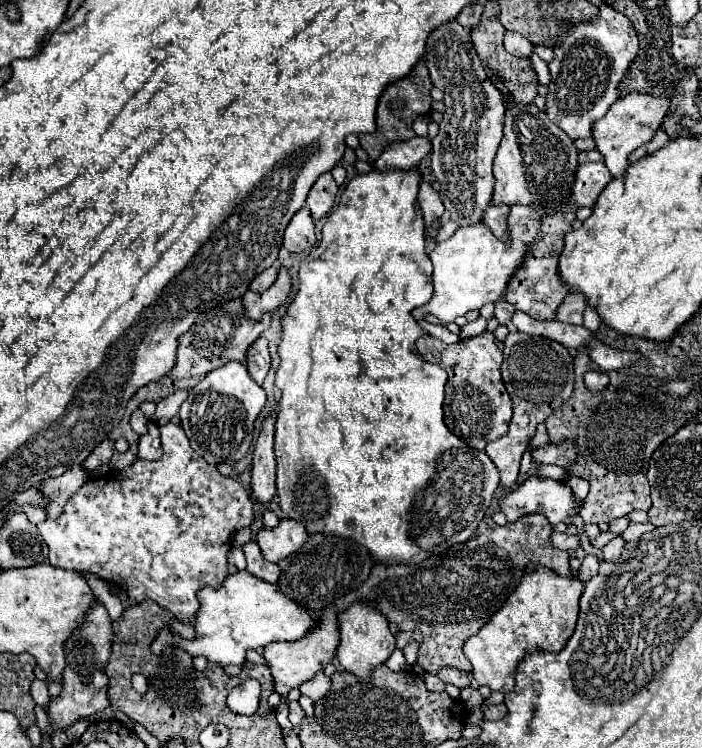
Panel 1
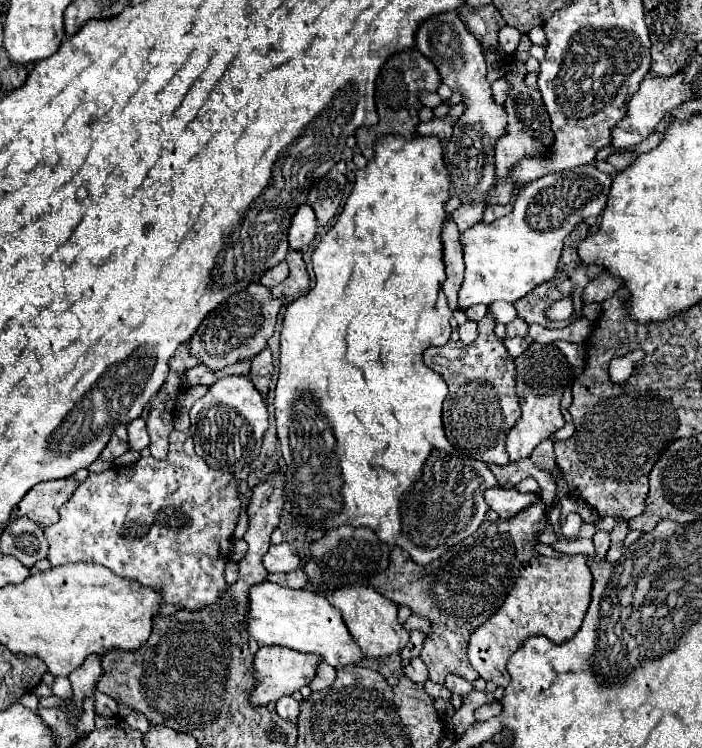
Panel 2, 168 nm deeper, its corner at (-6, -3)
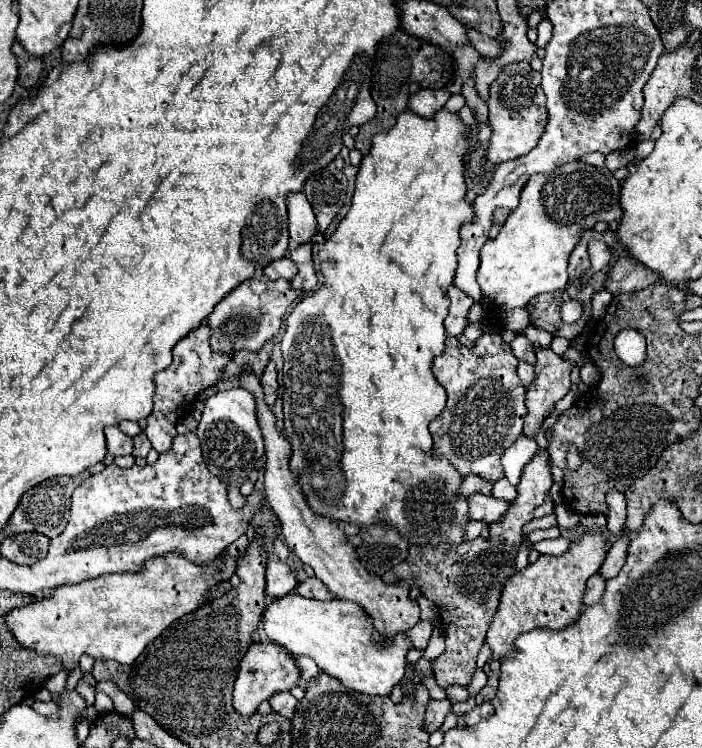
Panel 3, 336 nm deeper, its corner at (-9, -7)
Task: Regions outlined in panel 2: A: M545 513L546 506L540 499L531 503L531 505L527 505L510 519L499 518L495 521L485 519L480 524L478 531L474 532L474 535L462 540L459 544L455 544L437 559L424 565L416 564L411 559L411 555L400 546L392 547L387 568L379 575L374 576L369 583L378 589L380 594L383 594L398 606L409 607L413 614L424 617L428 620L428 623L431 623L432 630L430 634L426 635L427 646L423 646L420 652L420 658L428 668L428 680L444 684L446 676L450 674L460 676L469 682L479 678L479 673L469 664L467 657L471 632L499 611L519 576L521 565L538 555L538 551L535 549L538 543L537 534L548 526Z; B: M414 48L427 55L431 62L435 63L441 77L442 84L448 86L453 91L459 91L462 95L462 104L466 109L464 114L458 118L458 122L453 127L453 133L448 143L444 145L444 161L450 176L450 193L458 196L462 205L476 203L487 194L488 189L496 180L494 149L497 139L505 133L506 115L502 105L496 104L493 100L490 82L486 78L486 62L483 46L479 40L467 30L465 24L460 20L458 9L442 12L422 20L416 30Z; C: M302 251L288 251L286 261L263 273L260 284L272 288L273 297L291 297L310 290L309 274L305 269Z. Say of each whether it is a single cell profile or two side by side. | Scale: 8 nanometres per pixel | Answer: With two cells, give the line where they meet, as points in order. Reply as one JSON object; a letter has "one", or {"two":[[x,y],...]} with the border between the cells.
{"A":"one","B":"one","C":{"two":[[286,261],[289,273],[284,280],[272,289]]}}

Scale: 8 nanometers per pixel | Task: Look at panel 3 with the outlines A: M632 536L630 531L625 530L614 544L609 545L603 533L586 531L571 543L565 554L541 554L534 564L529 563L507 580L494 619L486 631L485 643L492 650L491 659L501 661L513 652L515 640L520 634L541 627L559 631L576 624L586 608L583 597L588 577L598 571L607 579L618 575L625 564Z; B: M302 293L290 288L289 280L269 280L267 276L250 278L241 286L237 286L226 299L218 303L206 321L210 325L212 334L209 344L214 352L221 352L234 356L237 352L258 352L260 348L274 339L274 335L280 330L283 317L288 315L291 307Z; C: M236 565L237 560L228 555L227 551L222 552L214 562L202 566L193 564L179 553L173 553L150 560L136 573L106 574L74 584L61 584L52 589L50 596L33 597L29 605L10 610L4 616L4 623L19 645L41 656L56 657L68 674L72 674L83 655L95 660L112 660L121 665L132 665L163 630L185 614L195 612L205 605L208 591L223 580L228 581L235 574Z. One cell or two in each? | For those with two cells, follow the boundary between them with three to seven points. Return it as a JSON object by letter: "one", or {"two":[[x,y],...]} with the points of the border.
{"A":{"two":[[609,545],[604,558],[599,571]]},"B":"one","C":"one"}

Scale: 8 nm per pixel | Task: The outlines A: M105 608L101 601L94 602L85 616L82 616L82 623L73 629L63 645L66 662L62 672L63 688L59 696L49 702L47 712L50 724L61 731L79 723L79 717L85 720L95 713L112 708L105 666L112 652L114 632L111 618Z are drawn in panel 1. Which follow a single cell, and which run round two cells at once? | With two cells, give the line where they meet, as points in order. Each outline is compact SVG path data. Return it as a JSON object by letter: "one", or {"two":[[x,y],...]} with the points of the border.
{"A":"one"}

